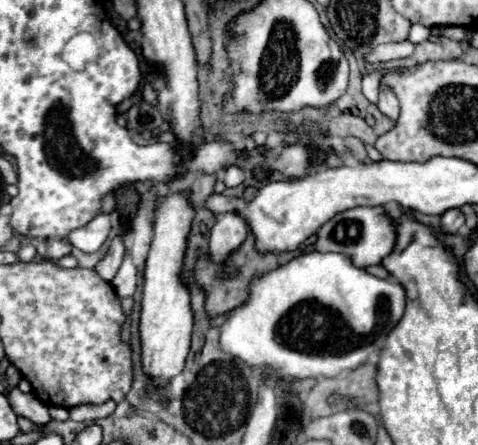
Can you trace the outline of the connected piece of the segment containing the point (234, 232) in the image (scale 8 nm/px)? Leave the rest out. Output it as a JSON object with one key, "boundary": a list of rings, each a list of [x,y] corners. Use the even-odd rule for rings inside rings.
{"boundary":[[[224,213],[210,231],[210,259],[222,265],[248,237],[248,225],[238,213]]]}

